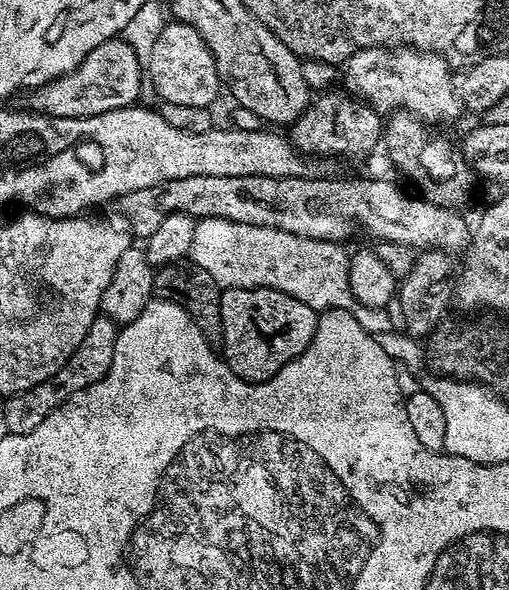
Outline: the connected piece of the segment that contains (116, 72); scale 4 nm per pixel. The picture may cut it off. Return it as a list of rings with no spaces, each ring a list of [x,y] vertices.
[[[119,36],[100,44],[100,48],[94,48],[70,74],[37,87],[32,106],[37,113],[48,116],[100,116],[100,112],[112,112],[116,108],[135,105],[139,101],[142,82],[144,86],[143,59],[138,57],[125,38]]]

